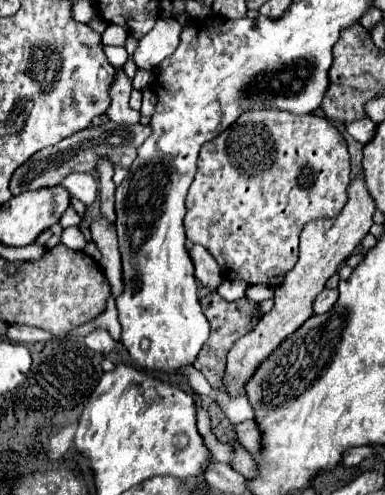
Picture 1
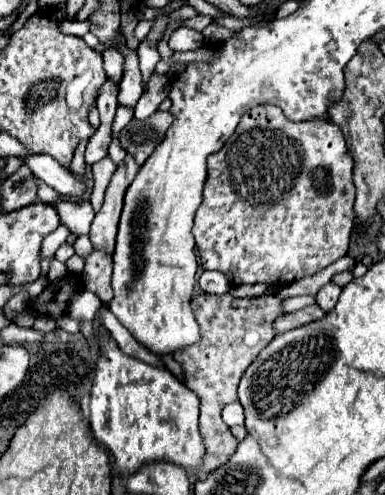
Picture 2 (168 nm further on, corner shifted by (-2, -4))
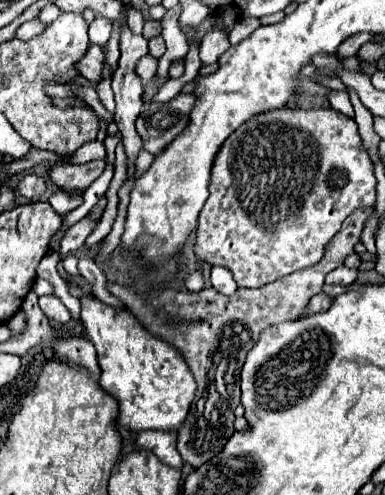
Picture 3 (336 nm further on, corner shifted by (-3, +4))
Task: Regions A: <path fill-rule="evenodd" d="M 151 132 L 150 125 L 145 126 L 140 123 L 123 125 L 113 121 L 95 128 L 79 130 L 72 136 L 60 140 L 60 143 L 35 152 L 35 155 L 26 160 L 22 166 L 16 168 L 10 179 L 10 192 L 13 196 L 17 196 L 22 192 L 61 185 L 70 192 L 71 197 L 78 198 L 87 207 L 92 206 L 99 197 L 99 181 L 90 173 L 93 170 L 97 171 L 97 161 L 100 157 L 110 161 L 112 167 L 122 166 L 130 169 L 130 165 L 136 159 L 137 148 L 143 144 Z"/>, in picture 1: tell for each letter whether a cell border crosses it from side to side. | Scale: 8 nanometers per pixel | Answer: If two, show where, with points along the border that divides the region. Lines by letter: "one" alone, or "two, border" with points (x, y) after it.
A: two, border (89, 173), (70, 172), (59, 182), (60, 184)

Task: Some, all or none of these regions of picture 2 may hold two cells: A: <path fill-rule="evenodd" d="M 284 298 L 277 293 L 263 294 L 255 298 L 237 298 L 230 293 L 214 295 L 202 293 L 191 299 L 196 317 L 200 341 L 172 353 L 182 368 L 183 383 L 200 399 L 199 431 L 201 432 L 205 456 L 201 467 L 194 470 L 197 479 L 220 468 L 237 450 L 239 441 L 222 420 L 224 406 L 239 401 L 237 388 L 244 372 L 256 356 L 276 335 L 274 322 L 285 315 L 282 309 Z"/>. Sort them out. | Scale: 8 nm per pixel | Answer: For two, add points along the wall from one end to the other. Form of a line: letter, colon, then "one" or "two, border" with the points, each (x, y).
A: one

